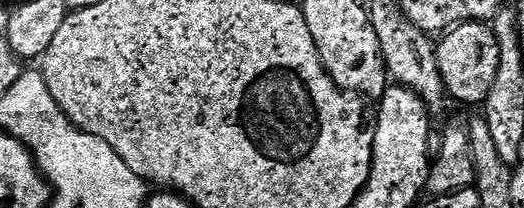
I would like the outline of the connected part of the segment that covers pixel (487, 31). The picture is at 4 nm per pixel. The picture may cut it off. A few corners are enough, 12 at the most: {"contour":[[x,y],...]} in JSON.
{"contour":[[481,21],[458,23],[436,48],[446,92],[484,104],[499,41]]}

